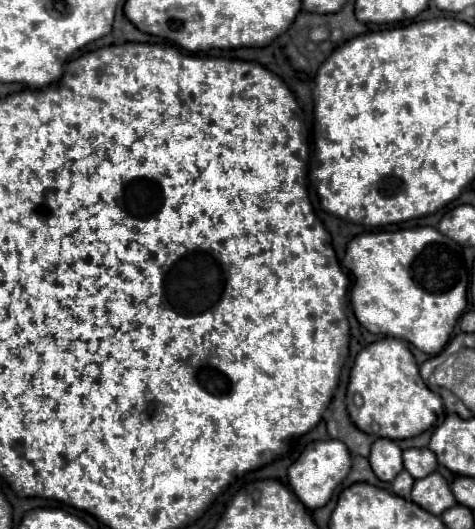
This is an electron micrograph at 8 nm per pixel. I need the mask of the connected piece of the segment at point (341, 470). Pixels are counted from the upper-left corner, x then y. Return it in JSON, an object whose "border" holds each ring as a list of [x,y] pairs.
{"border":[[[327,439],[327,441],[311,441],[305,451],[299,455],[299,459],[289,467],[289,485],[293,493],[305,503],[309,509],[323,507],[331,495],[333,489],[347,477],[351,469],[351,455],[345,447],[345,443],[337,439]]]}

